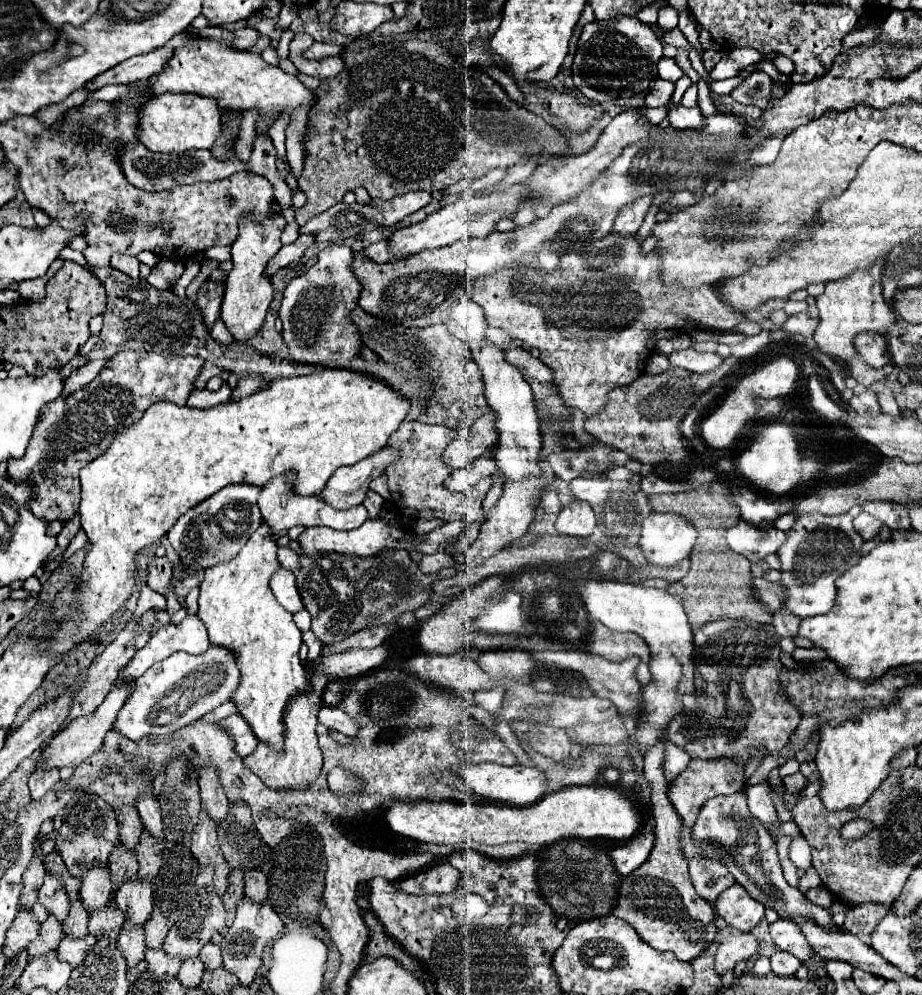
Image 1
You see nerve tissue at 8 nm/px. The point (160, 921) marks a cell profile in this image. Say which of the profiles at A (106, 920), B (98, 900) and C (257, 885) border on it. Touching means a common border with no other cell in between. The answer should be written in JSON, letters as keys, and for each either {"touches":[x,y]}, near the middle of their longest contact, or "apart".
{"A":"apart","B":"apart","C":"apart"}

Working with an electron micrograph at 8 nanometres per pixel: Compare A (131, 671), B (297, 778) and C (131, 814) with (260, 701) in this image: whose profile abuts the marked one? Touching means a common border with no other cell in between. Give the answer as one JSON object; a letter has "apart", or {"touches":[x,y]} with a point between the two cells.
{"A":{"touches":[205,627]},"B":{"touches":[284,713]},"C":"apart"}

